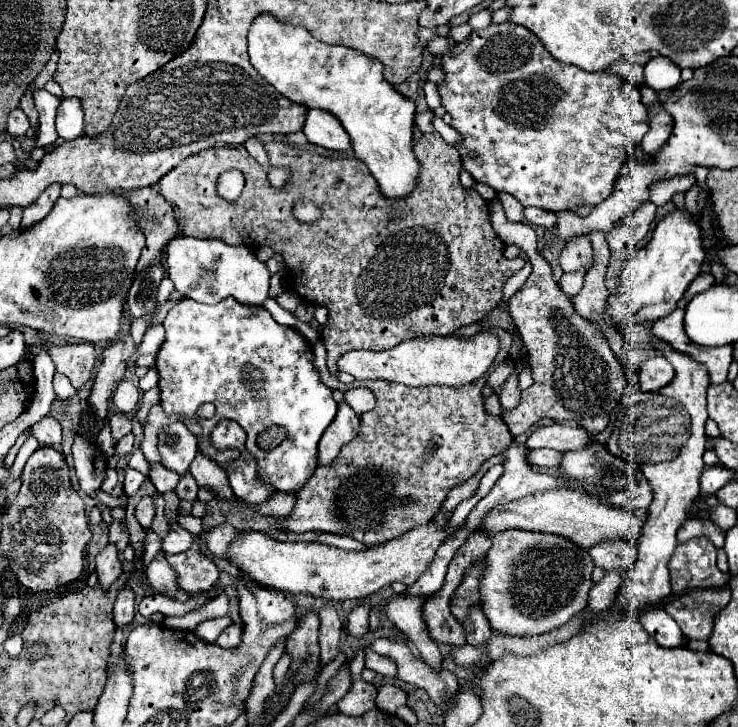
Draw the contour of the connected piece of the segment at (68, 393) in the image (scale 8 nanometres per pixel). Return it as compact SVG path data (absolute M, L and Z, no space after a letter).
M62 373L54 375L54 391L56 391L58 399L70 399L76 393L76 389L70 383L70 379L66 375L62 375Z

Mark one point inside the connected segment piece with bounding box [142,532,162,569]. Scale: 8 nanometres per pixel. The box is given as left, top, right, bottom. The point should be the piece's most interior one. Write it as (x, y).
(153, 542)

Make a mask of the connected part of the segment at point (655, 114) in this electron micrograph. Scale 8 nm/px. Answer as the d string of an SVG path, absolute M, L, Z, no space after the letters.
M642 85L640 87L640 95L642 95L642 103L646 105L648 111L648 133L642 139L642 149L648 155L654 155L670 137L672 133L672 115L668 115L668 111L664 111L662 103L658 101L656 91L650 85Z

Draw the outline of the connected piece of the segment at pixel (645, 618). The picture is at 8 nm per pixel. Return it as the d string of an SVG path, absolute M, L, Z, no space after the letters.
M648 607L640 615L642 627L658 641L660 647L682 647L686 643L680 627L662 607Z

